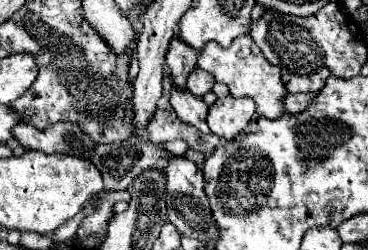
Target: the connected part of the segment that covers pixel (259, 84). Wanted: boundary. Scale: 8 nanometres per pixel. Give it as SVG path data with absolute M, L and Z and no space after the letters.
M249 35L237 37L227 49L219 47L217 43L207 43L203 47L203 51L199 53L197 65L201 69L205 69L207 73L211 73L215 77L215 81L225 83L233 97L251 97L257 103L257 113L261 117L275 119L275 117L281 117L281 113L287 113L287 109L283 105L283 99L289 93L287 93L287 89L281 81L281 69L271 65L269 61L265 61L263 53L251 41Z

